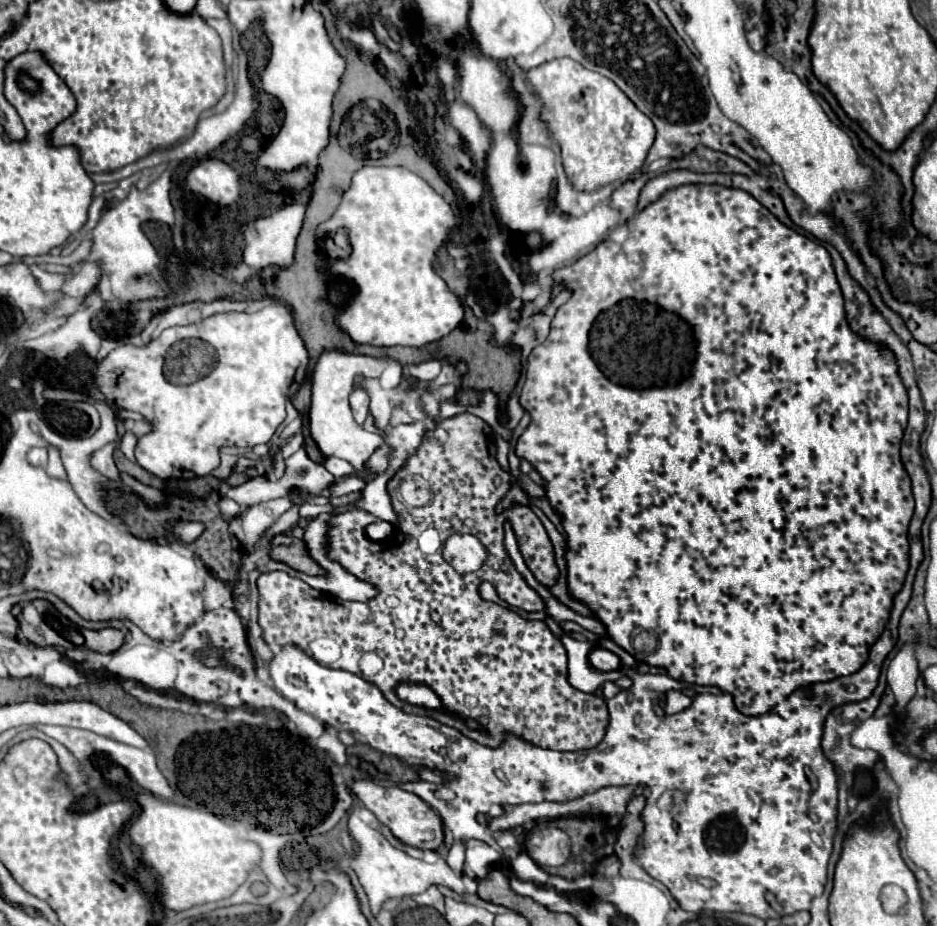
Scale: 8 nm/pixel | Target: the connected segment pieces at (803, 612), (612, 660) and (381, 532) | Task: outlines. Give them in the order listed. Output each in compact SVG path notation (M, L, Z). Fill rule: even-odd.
M697 183L697 185L681 185L681 187L675 187L675 189L669 189L669 191L665 191L665 195L661 195L661 197L659 197L659 199L657 199L657 201L653 201L653 203L649 203L649 205L647 205L647 207L645 207L645 209L643 209L643 211L635 211L635 213L633 213L633 217L629 217L629 219L627 219L627 221L625 221L625 225L627 225L627 229L629 229L629 237L627 237L627 239L625 239L625 241L623 241L623 243L615 243L615 241L611 241L611 239L607 239L607 241L601 241L601 243L599 243L599 245L597 245L597 247L595 247L595 249L593 249L593 251L591 251L591 253L587 253L587 255L585 255L585 257L581 257L581 259L577 259L577 261L575 261L575 263L573 263L573 265L567 265L567 267L561 267L561 269L557 269L557 271L553 271L553 281L555 281L555 285L557 285L557 283L567 283L567 289L569 289L569 291L571 291L571 293L573 293L573 295L571 295L571 299L569 299L569 301L567 301L567 303L563 303L563 305L561 305L561 307L559 307L559 309L557 309L557 313L555 313L555 317L553 317L553 321L551 321L551 331L549 331L549 337L547 337L547 339L545 339L545 341L543 341L543 343L541 343L541 345L537 345L537 347L535 347L535 349L533 349L533 351L531 351L531 355L529 355L529 359L527 359L527 379L525 379L525 385L523 385L523 391L521 391L521 397L519 397L519 403L521 403L521 407L523 407L523 409L525 409L525 411L527 411L527 413L529 413L529 415L531 415L531 423L529 423L529 427L527 427L527 429L525 429L525 431L523 431L523 433L521 433L521 437L519 437L519 441L517 441L517 447L515 447L515 453L517 453L517 457L521 457L521 459L527 459L527 461L529 461L529 463L531 463L531 465L533 465L533 467L535 467L535 471L537 471L537 473L539 473L539 475L541 475L541 477L543 477L543 481L545 481L545 487L543 487L543 489L545 489L545 497L547 497L547 501L549 501L549 503L551 503L551 507L553 507L553 511L555 511L555 513L557 513L557 515L559 515L559 517L561 517L561 525L563 525L563 529L565 529L565 535L567 535L567 537L565 537L565 541L567 541L567 553L565 553L565 561L567 561L567 591L569 591L569 595L571 595L571 597L573 597L573 599L575 599L575 601L581 601L581 603L583 603L583 605L587 605L587 607L589 607L589 609L591 609L591 611L593 611L593 615L595 615L595 617L597 617L597 619L599 619L599 621L601 621L601 623L603 623L603 625L605 625L605 629L607 629L607 635L609 635L609 637L611 637L611 639L613 639L613 641L615 641L615 643L617 643L617 645L619 645L619 647L623 647L623 649L625 649L625 651L627 651L627 653L631 653L631 655L633 655L633 657L635 657L635 659L637 659L637 661L643 661L643 663L647 663L647 665L651 665L651 667L661 667L661 669L665 669L665 671L667 671L667 675L669 675L669 677L673 677L673 679L675 679L675 681L681 681L681 683L695 683L695 685L715 685L715 687L719 687L719 689L721 689L721 691L725 691L725 693L729 693L729 695L733 695L733 701L735 701L735 707L737 707L737 711L741 711L741 713L743 713L743 715L763 715L763 713L767 713L767 711L771 711L771 709L773 709L773 707L775 707L775 705L777 705L777 703L779 703L779 699L783 699L783 697L787 697L787 695L791 695L791 693L793 693L793 691L795 691L795 689L799 689L799 687L807 687L807 685L813 685L813 683L817 683L817 681L831 681L831 679L835 679L835 677L843 677L843 675L851 675L851 673L853 673L853 671L859 671L859 669L861 669L861 667L863 667L863 663L865 663L865 659L867 659L867 655L869 655L869 649L871 649L871 645L873 645L873 643L875 643L875 641L877 641L877 639L879 639L879 635L881 635L881 631L883 631L883 629L885 629L885 625L887 625L887 619L889 619L889 611L891 611L891 605L893 605L893 597L895 597L895 593L897 593L897 591L899 591L899 589L901 589L901 583L903 583L903 581L905 581L905 573L907 573L907 567L909 567L909 543L907 543L907 527L909 527L909 521L911 521L911 515L913 515L913 493L911 493L911 481L909 481L909 477L907 477L907 473L905 473L905 469L903 469L903 463L901 463L901 459L899 459L899 443L901 443L901 435L903 435L903 429L905 429L905 423L907 423L907 391L905 391L905 387L903 387L903 383L901 383L901 379L899 379L899 375L897 375L897 365L895 365L895 359L893 359L893 355L891 355L891 353L889 353L889 351L887 351L887 349L881 349L881 347L877 347L877 345L875 345L875 343L871 343L871 341L867 341L867 339L861 339L861 337L857 337L857 335L855 335L855 333L853 333L853 331L851 331L851 329L849 329L849 325L847 325L847 321L845 321L845 309L843 309L843 295L841 295L841 289L839 289L839 285L837 285L837 279L835 279L835 271L833 271L833 265L831 265L831 257L829 257L829 253L827 253L827 251L825 251L825 249L823 249L823 247L821 247L821 245L817 245L817 243L813 243L813 241L811 241L811 239L807 239L807 237L805 237L805 235L799 235L799 233L795 233L795 231L793 231L793 229L789 229L789 227L785 227L785 225L783 225L783 223L781 223L781 221L777 221L777 219L775 219L775 215L773 215L773 213L771 213L771 211L769 211L769 209L765 209L765 207L763 207L763 205L761 205L761 203L757 203L757 199L753 199L753 195L749 195L749 193L747 193L747 191L741 191L741 189L731 189L731 187L723 187L723 185L703 185L703 183ZM685 319L689 319L689 323L693 323L693 327L697 327L697 341L695 341L695 335L693 335L693 329L691 329L691 325L689 325L689 323L687 323L687 321L685 321ZM695 355L697 355L697 367L693 367L693 379L689 379L689 383L681 383L681 381L683 381L683 379L687 379L687 377L689 377L689 373L691 373L691 365L693 365L693 361L695 361ZM637 627L639 627L639 629L645 629L645 631L653 631L653 633L657 633L657 639L659 639L659 645L657 645L657 651L655 651L655 653L651 653L651 655L639 655L639 653L635 653L635 649L633 649L633 645L631 645L631 633L633 633L633 631L635 631L635 629L637 629Z
M595 647L591 653L589 653L589 665L597 671L615 671L621 667L621 661L617 655L613 655L611 651L607 649L601 649L601 647Z
M375 521L375 523L371 523L371 525L365 527L367 537L373 539L373 541L385 539L387 535L391 535L391 531L393 531L393 525L391 523L385 523L385 521Z

